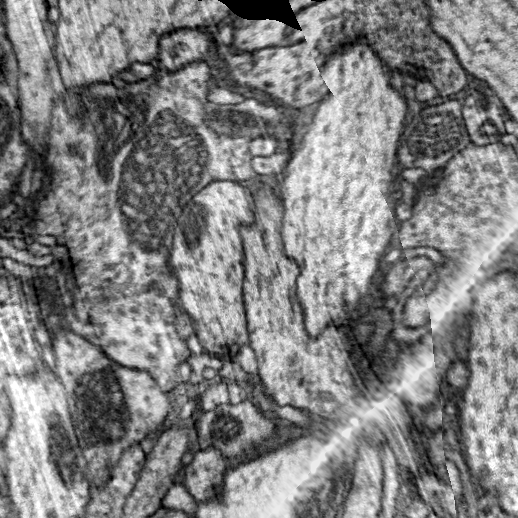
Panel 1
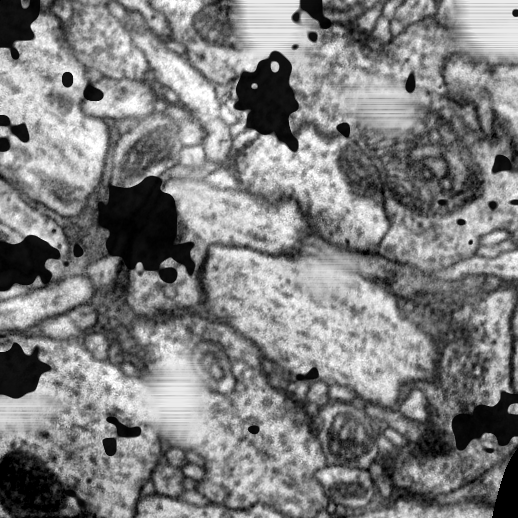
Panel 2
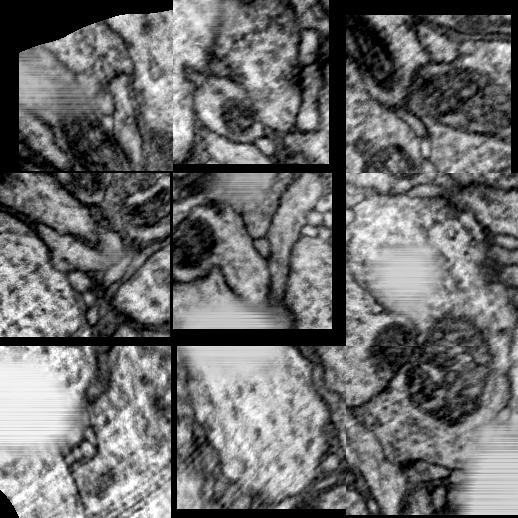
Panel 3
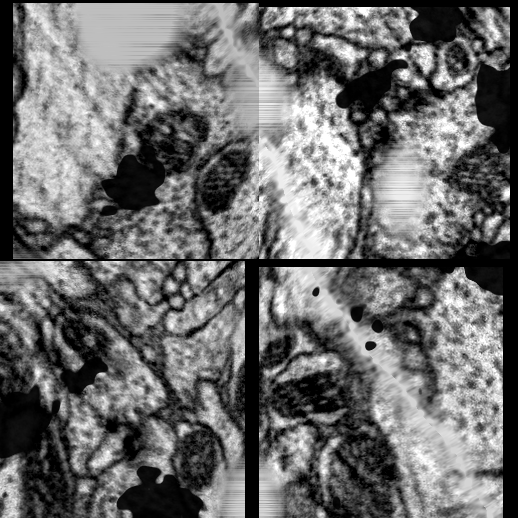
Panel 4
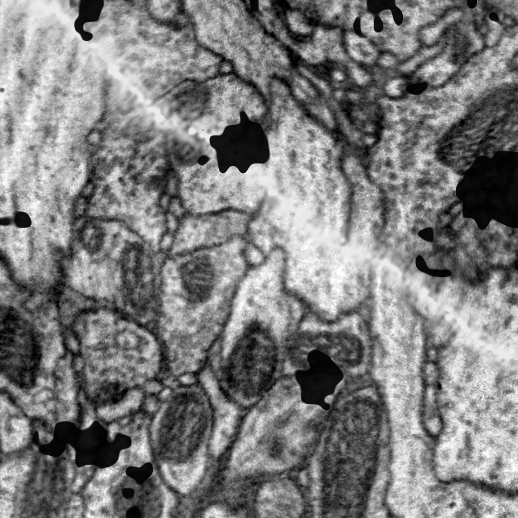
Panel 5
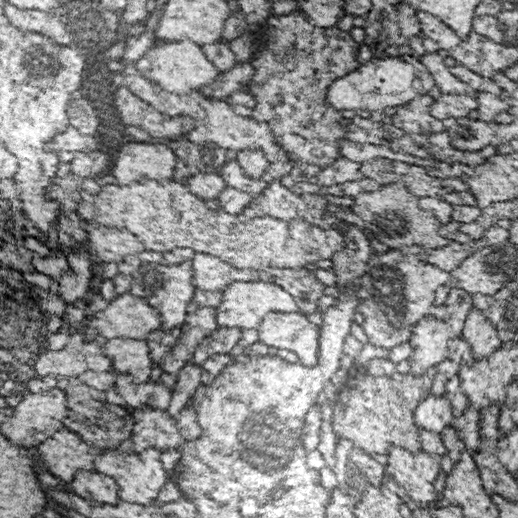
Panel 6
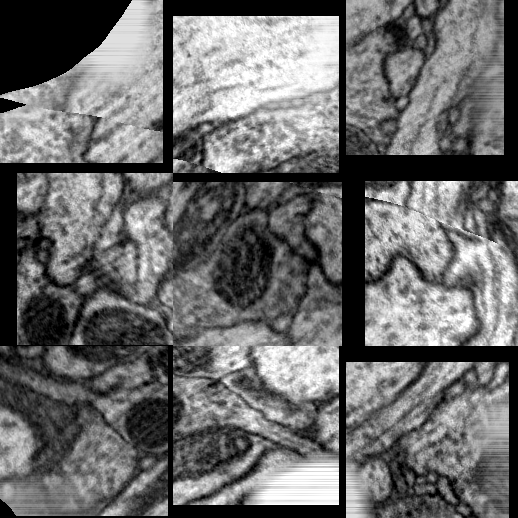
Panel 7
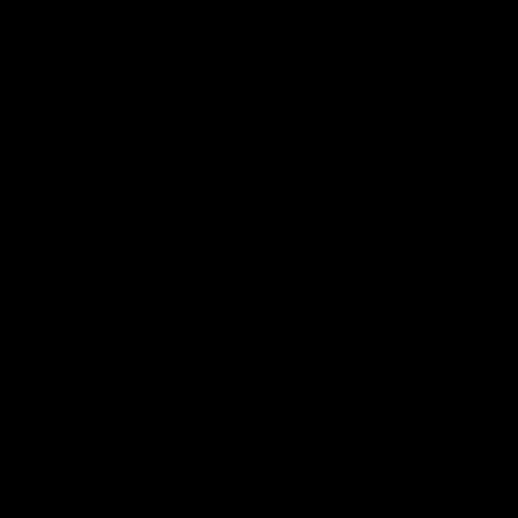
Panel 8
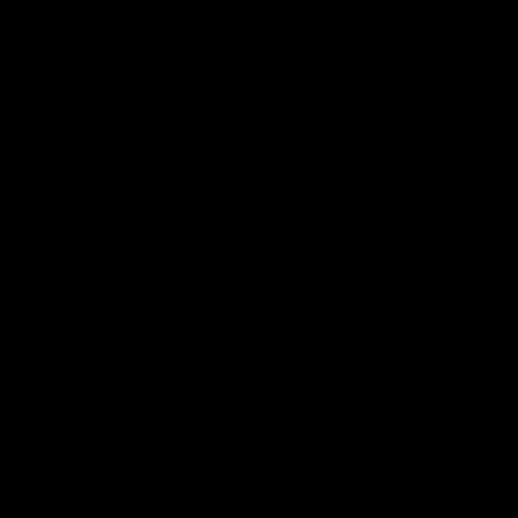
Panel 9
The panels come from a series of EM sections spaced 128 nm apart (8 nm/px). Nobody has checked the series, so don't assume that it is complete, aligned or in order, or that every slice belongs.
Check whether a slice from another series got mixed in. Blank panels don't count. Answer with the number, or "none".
6

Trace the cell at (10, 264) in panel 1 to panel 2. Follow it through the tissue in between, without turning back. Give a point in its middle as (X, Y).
(367, 21)

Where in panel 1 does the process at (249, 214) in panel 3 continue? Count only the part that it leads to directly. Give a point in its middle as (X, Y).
(235, 394)

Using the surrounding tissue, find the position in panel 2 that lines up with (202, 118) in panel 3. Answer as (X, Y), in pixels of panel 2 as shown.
(80, 111)

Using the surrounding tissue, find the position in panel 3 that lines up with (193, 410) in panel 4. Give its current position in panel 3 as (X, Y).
(254, 142)

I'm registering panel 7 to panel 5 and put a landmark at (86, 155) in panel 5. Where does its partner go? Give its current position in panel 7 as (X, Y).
(261, 103)

